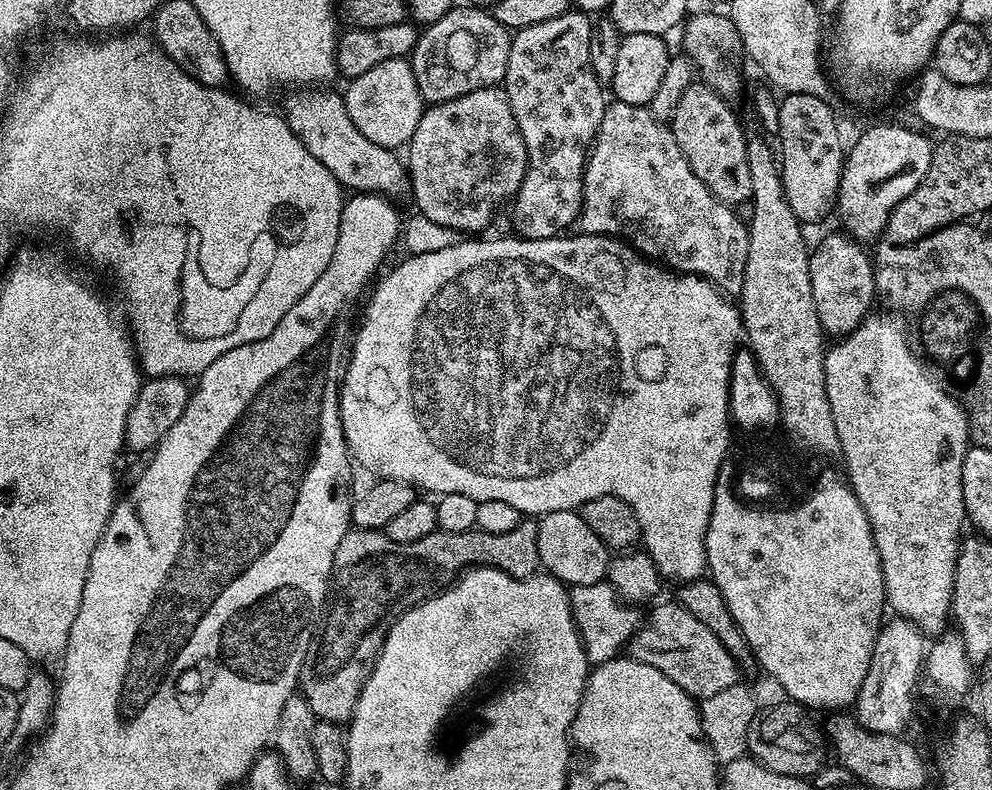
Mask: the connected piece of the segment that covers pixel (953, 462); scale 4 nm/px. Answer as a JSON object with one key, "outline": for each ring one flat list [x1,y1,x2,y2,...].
{"outline":[[868,317,849,332,847,336,837,339,836,344,827,349,824,354,824,373,826,374,826,398,830,398,830,410,834,414,834,430,838,430,840,443,839,455,844,456,844,468,848,471,847,483,858,498,862,510,866,510,866,518,870,522,870,530,874,534,874,542,878,546,878,554,882,562,882,578,884,579,884,598,889,609,892,608,897,617,910,621,925,637,935,638,945,631,950,624,952,610,952,591,954,590,954,570,958,562,962,535,960,531,966,528,964,514,964,495,962,494,962,462,970,447,968,435,968,413,954,397,948,396,944,388,936,385,936,380,924,369,924,364,912,353,908,340,904,337,904,328,895,320,897,317]]}

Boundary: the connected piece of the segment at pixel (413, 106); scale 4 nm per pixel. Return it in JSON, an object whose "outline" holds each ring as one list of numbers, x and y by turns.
{"outline":[[407,59,378,62,374,70,351,77,349,84,352,85,343,89,342,95,350,118,354,118,354,126,358,126,370,142,378,142,378,146,403,149,412,139,414,130,418,130,418,122,426,107,418,90,418,82,414,82,411,63]]}

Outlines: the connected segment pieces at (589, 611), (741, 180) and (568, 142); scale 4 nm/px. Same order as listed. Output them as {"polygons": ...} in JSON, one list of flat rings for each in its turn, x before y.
{"polygons":[[[607,582,590,586,573,584,568,597,572,603,572,617,576,623,576,629,580,631,589,665,605,664,617,659,627,649,632,635,640,629,641,609,621,600,620,595]],[[694,82,682,94,678,110,670,127,682,154,690,162,690,170,702,178,702,182,723,204,729,206,747,205,752,199,750,186,750,166,746,162,746,132,740,129,736,116,731,112,729,101,724,100,703,82]],[[570,10,566,14,558,14,558,18,549,18,547,22,538,22,534,26,515,29,512,45,510,46,510,62,506,66,502,87,505,94,510,98,510,110,514,110,514,122,518,122,518,130,522,130,522,142,526,142,526,158,528,159,522,186,516,191,516,195,510,204,510,209,512,208,512,224,516,227,514,232,517,237,526,240,554,238,567,233,571,229,568,227,571,224,573,227,579,221,580,207,584,197,584,167,588,161,588,150,592,146,592,141,596,138,596,131,602,122,606,107,606,99,604,100,604,92,606,96,605,85,601,84,599,78,594,74,594,66,590,66,590,38,592,37,593,27,594,20,589,13]]]}

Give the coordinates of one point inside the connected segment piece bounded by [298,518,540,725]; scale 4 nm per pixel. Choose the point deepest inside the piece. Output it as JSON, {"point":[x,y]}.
{"point":[374,580]}

